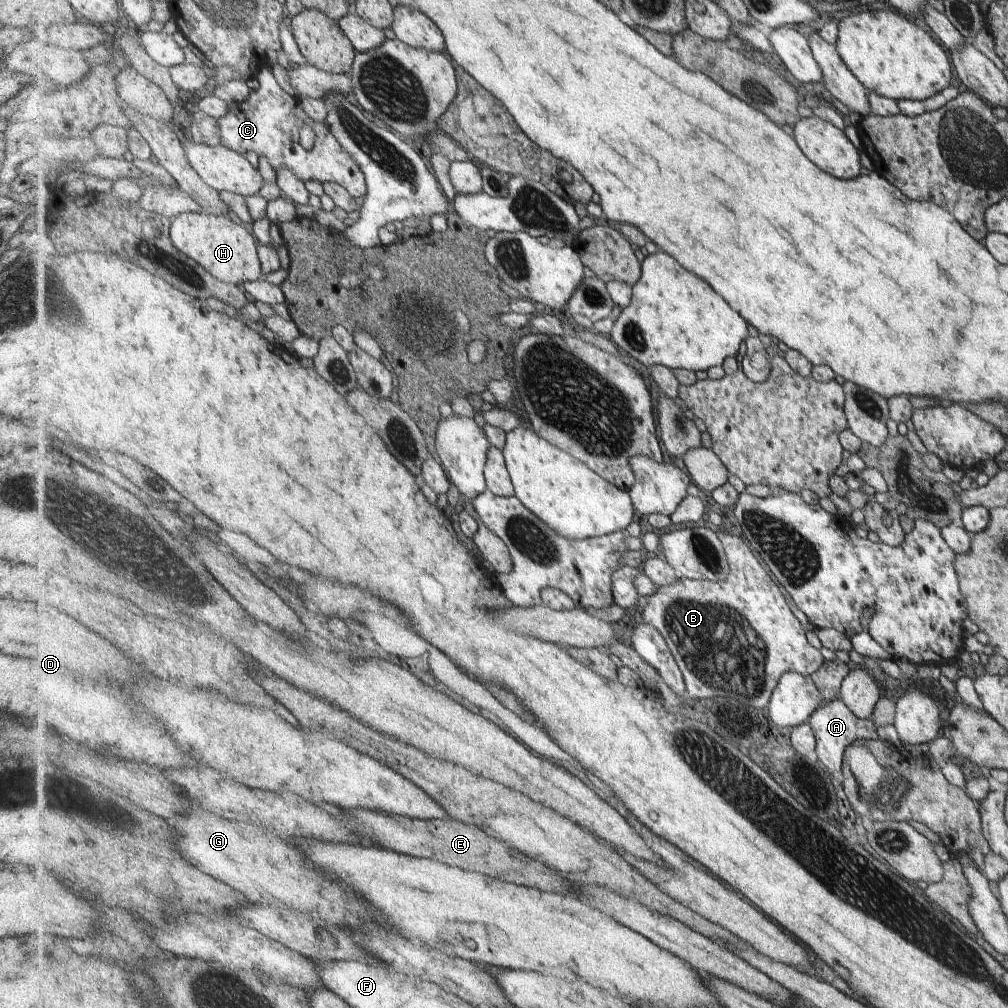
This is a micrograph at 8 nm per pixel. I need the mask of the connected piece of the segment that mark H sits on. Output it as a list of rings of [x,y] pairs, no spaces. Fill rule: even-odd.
[[[184,213],[172,220],[170,234],[175,247],[198,261],[212,276],[225,283],[242,284],[263,278],[257,240],[248,224],[233,222],[226,215]]]

